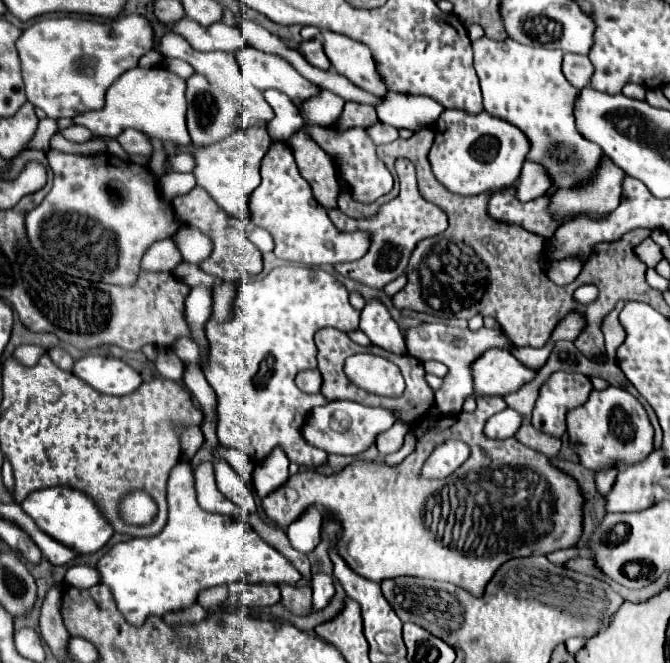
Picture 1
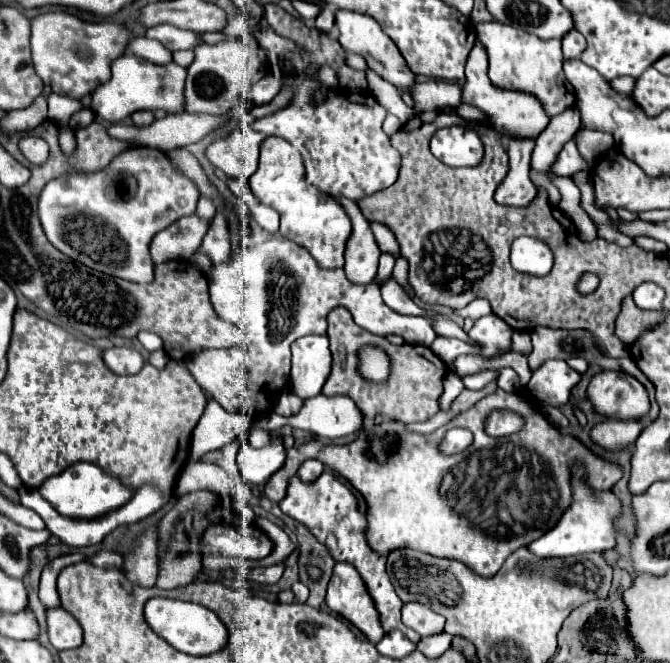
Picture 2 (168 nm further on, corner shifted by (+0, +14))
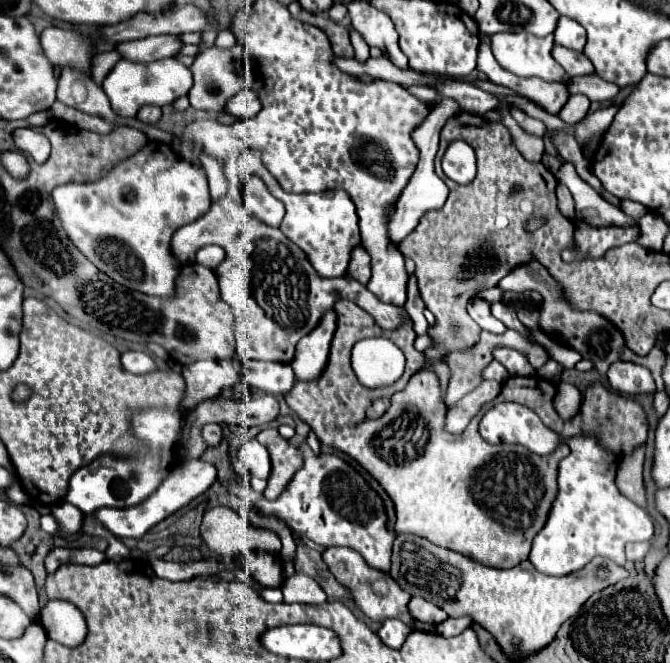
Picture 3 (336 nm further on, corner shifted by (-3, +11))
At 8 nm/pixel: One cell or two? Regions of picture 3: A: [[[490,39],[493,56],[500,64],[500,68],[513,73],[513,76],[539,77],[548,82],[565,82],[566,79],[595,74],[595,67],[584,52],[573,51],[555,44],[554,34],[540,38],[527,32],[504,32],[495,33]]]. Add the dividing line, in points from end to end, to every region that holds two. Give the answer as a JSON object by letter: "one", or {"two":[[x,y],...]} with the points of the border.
{"A":{"two":[[555,44],[552,47],[551,55],[563,69],[567,78]]}}

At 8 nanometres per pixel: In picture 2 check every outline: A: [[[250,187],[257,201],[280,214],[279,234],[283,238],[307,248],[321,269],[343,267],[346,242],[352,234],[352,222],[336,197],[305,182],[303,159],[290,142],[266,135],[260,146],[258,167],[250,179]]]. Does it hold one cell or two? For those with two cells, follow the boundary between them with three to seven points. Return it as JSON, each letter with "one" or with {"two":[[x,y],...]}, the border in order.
{"A":"one"}

